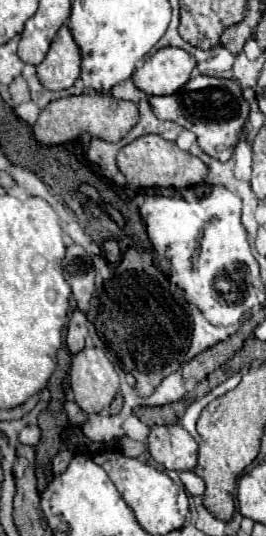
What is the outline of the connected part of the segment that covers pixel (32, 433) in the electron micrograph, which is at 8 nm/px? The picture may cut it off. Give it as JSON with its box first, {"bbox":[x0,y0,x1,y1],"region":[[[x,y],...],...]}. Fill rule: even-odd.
{"bbox":[19,426,41,446],"region":[[[25,426],[21,432],[19,432],[19,442],[21,444],[29,444],[29,446],[37,446],[41,438],[41,430],[37,426]]]}

